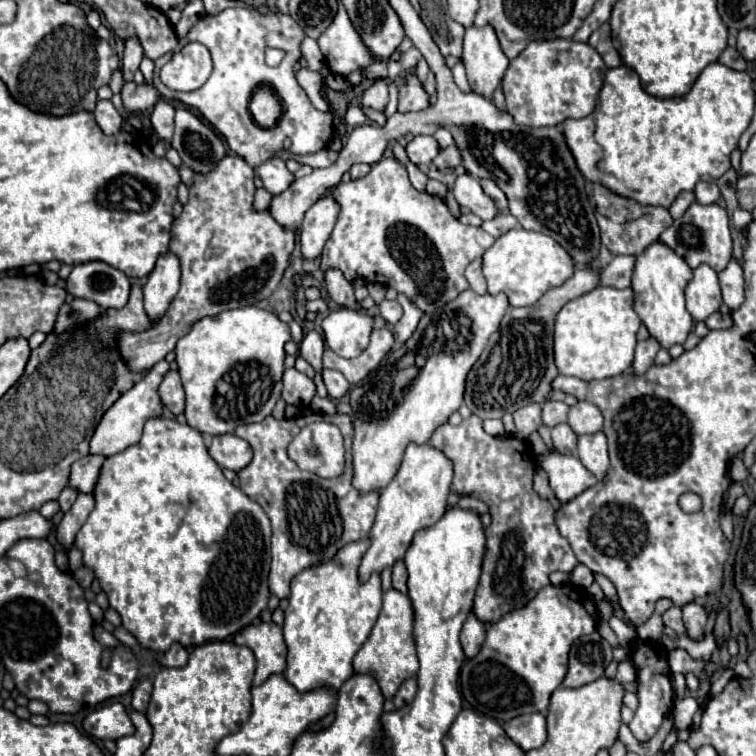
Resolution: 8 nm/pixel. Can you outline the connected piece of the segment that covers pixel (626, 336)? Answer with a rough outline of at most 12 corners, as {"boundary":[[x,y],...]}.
{"boundary":[[596,287],[556,319],[554,361],[582,381],[630,369],[634,291]]}

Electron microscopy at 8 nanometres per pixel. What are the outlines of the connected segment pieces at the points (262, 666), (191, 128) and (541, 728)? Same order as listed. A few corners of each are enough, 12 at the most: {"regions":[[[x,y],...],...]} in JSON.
{"regions":[[[274,621],[244,627],[234,643],[256,655],[254,685],[286,671],[288,647]],[[176,111],[172,147],[208,173],[226,145],[194,111]],[[528,713],[506,721],[506,735],[522,749],[546,743],[546,717]]]}

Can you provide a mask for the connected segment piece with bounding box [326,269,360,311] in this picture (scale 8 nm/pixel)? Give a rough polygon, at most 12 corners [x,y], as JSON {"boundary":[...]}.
{"boundary":[[340,269],[326,271],[328,295],[342,307],[360,309],[352,283]]}

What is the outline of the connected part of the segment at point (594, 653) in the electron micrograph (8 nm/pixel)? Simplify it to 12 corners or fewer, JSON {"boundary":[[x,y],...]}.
{"boundary":[[598,631],[570,647],[564,687],[582,687],[604,675],[612,645]]}

